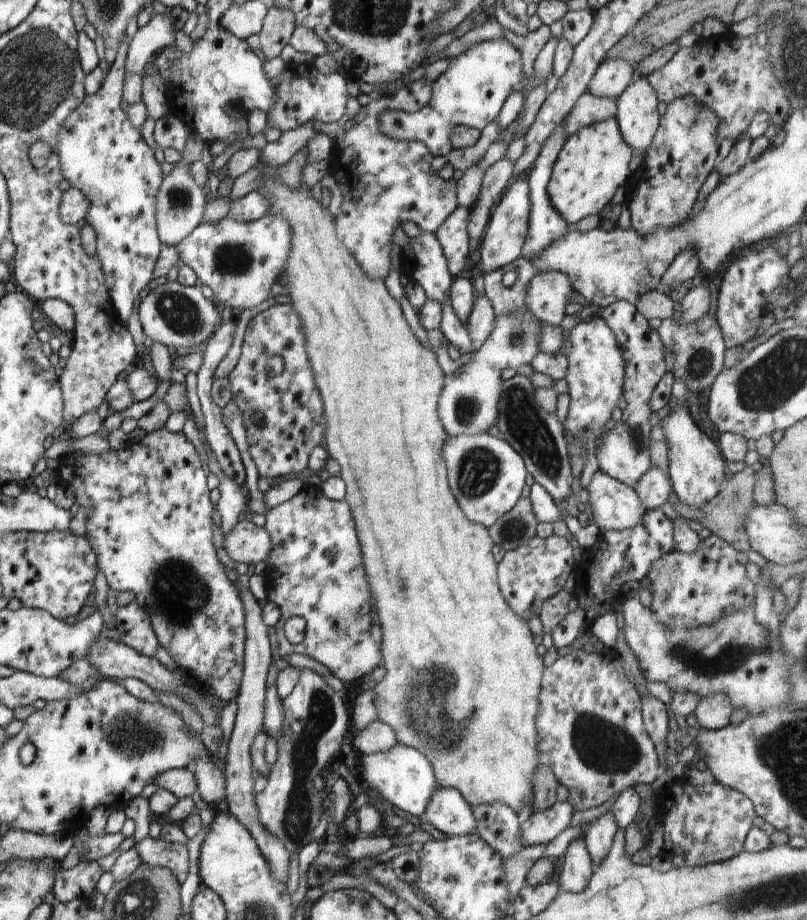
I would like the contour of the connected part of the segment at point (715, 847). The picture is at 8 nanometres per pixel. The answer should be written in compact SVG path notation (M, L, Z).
M717 781L694 785L688 782L677 790L664 793L662 831L664 850L668 850L675 867L701 866L725 862L743 852L744 842L753 828L755 811L746 794Z

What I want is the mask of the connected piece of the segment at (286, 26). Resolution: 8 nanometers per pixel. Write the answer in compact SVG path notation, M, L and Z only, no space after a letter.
M269 5L268 14L264 18L264 26L258 36L260 37L260 50L267 60L280 57L284 47L289 44L290 38L296 28L294 14L286 8L272 8Z

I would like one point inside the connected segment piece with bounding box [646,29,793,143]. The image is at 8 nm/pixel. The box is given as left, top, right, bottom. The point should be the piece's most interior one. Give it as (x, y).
(732, 76)

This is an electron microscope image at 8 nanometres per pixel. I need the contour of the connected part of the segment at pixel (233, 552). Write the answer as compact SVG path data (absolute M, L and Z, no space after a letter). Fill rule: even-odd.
M247 517L225 535L224 549L237 564L257 565L266 562L272 550L272 538L266 528L257 526Z

